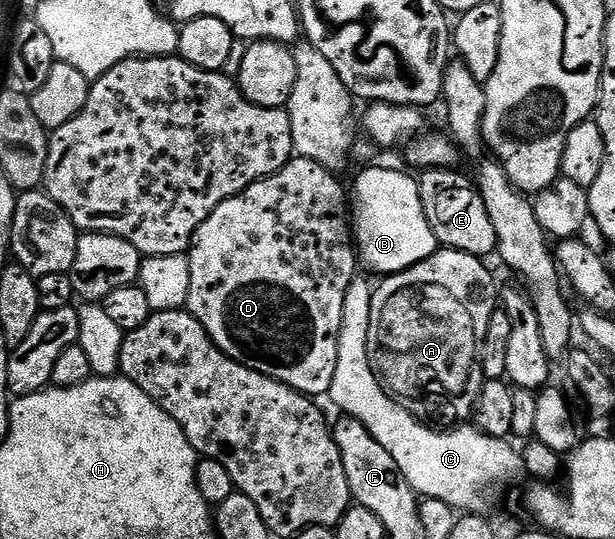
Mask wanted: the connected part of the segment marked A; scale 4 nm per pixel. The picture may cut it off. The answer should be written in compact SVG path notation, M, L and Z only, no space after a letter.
M443 247L403 273L384 276L371 295L367 354L375 378L402 409L432 427L459 427L470 422L485 384L481 351L489 319L497 308L497 289L495 293L495 277L483 265L478 257Z

